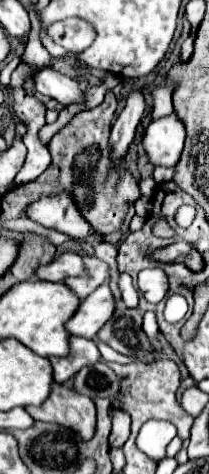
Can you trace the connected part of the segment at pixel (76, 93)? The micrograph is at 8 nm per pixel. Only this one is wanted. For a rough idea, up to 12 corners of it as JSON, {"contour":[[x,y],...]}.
{"contour":[[53,68],[35,72],[35,88],[63,106],[83,100],[79,82]]}

